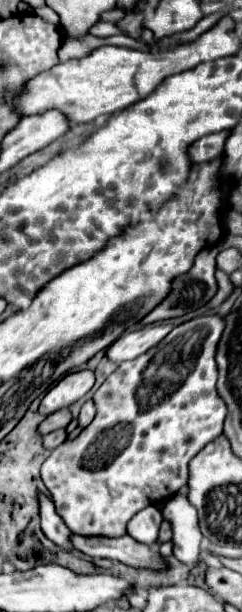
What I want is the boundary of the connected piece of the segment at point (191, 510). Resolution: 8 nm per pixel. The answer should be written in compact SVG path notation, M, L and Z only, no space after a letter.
M172 496L162 508L162 514L166 520L172 522L174 556L188 566L196 566L200 562L200 542L202 542L196 508L186 498Z

